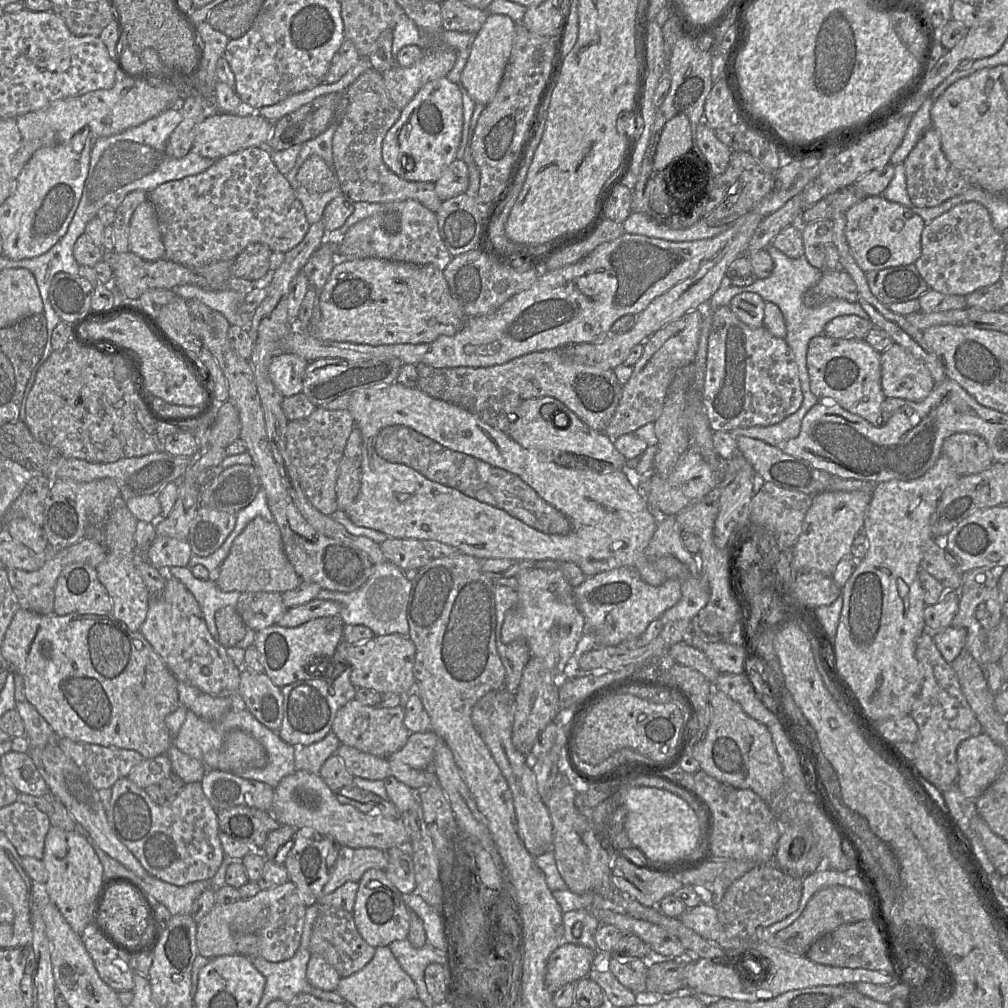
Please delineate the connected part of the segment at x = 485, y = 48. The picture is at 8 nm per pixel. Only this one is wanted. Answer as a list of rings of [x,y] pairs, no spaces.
[[[488,13],[472,43],[461,80],[475,103],[487,105],[495,97],[513,48],[516,23],[507,15]]]

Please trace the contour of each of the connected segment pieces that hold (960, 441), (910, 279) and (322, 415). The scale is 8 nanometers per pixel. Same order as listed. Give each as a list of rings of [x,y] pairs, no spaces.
[[[955,433],[946,438],[942,453],[950,458],[958,476],[980,473],[994,463],[985,440],[971,433]]]
[[[914,264],[866,273],[871,293],[883,305],[918,299],[930,288]]]
[[[316,407],[307,418],[289,421],[286,430],[286,446],[298,474],[299,482],[311,504],[322,514],[331,516],[338,509],[336,482],[340,462],[347,440],[355,427],[348,409],[327,410]]]

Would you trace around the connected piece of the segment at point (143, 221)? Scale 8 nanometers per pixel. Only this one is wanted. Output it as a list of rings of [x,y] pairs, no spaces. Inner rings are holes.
[[[149,199],[140,203],[129,226],[129,252],[146,261],[164,258],[165,248],[155,209]]]

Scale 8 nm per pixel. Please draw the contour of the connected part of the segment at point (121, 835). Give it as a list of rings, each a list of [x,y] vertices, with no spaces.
[[[126,776],[111,787],[112,796],[107,809],[108,822],[117,838],[131,851],[149,875],[176,886],[196,881],[210,881],[224,860],[219,839],[217,811],[205,796],[200,782],[185,783],[181,792],[164,804],[155,804],[145,789]]]

